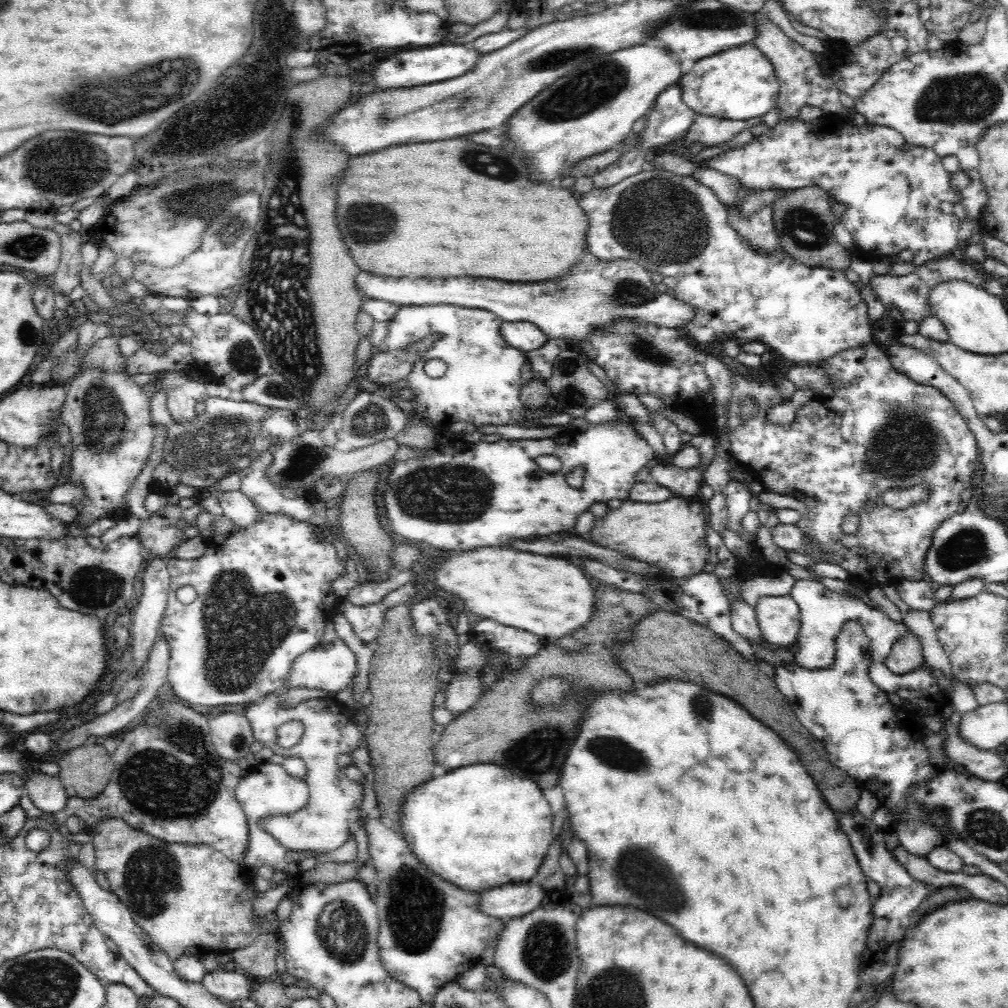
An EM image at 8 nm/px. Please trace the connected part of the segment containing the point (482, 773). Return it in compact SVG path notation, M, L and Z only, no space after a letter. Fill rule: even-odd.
M471 764L416 786L402 804L399 832L428 870L463 891L476 893L482 888L499 887L510 882L522 884L536 874L552 844L552 816L546 800L540 796L540 788L534 782L496 764Z

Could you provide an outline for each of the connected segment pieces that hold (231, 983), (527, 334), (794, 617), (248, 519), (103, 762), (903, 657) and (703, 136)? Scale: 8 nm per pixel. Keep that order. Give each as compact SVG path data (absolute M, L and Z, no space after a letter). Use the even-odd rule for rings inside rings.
M224 968L206 973L201 984L211 994L219 996L220 999L228 1003L249 1000L253 992L250 978L246 973L228 972Z
M502 321L499 331L510 346L523 350L525 353L536 350L548 341L532 323Z
M762 596L754 605L763 639L769 644L788 648L800 630L798 605L788 596Z
M240 491L236 492L212 492L212 497L218 501L218 506L224 511L223 515L234 522L239 528L246 528L258 520L262 513L256 511L256 507L244 497Z
M98 744L75 748L60 758L59 781L69 798L93 799L112 779L112 755Z
M907 635L904 639L898 640L890 654L884 658L884 664L894 674L904 674L913 668L919 667L923 660L921 642L916 635Z
M697 115L692 126L683 137L683 143L690 147L692 142L699 141L705 148L714 147L731 141L734 136L750 128L746 121L724 120L704 115Z

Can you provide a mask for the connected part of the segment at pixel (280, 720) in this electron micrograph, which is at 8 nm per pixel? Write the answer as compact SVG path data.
M280 692L270 693L264 697L264 700L258 704L250 704L246 708L246 712L241 712L248 719L252 729L252 738L254 742L258 742L260 746L275 751L276 754L281 752L279 746L275 745L276 729L289 720L300 720L304 725L304 734L300 738L300 742L291 749L290 753L298 757L306 768L306 783L309 790L307 805L294 811L291 815L268 815L260 820L259 827L273 836L286 850L294 852L316 852L326 853L336 851L342 843L345 842L346 836L350 831L355 831L358 826L358 816L360 816L360 807L362 806L362 798L364 798L364 790L358 782L348 778L348 776L338 767L338 756L342 754L352 754L356 752L362 744L366 743L364 738L364 727L361 718L349 710L346 706L334 702L332 698L314 698L307 699L289 709L284 709L280 705Z

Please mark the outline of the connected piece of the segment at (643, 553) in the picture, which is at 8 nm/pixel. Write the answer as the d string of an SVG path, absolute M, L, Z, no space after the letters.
M672 497L664 502L651 504L626 500L618 510L611 510L606 517L597 519L591 530L593 538L590 542L620 552L648 566L654 566L668 577L684 578L686 575L704 572L704 566L709 562L703 530L706 520L707 514L702 511L701 506L696 502L688 502L686 498Z

